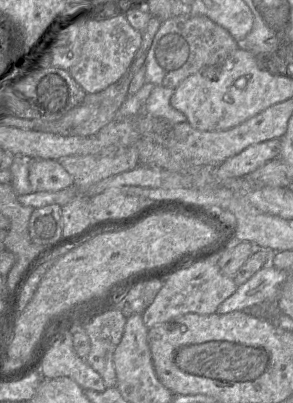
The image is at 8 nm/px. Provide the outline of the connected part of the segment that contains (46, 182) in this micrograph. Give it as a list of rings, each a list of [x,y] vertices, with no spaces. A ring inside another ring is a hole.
[[[32,160],[28,177],[35,192],[57,192],[73,186],[73,177],[57,160]]]

